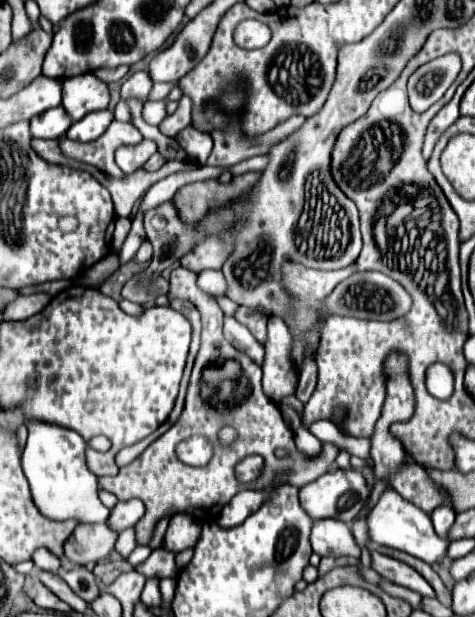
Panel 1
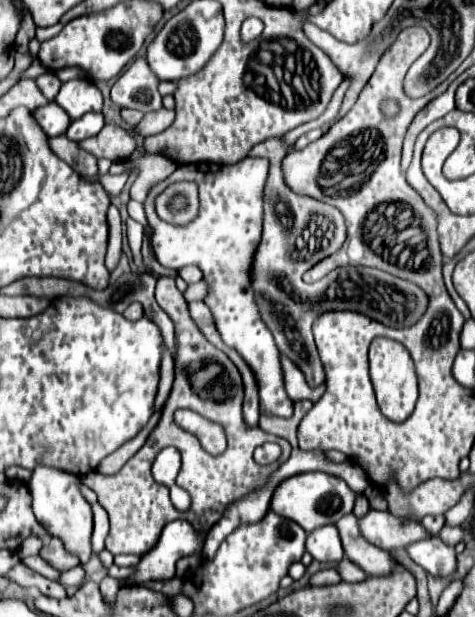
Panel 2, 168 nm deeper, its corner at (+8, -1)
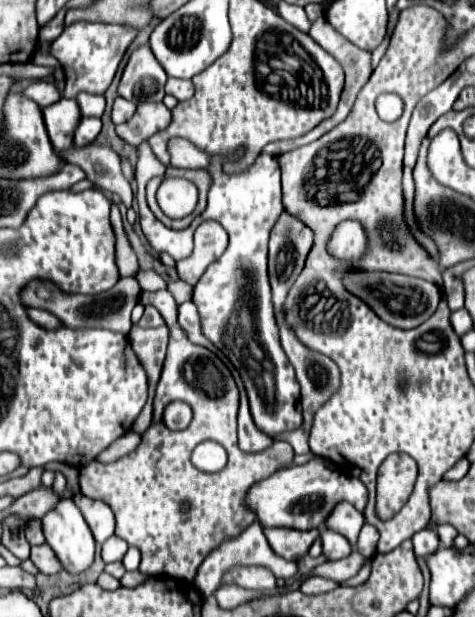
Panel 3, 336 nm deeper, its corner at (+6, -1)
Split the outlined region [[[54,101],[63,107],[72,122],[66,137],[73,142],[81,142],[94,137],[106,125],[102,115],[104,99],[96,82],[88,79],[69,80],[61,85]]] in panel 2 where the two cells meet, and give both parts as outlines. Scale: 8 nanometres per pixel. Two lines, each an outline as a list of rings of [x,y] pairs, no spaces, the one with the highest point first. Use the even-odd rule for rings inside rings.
[[[88,79],[69,80],[61,85],[58,93],[54,101],[67,111],[71,120],[90,112],[102,112],[104,99],[96,82]]]
[[[90,112],[79,119],[72,120],[71,125],[67,128],[66,137],[73,142],[81,142],[97,135],[105,125],[102,112]]]

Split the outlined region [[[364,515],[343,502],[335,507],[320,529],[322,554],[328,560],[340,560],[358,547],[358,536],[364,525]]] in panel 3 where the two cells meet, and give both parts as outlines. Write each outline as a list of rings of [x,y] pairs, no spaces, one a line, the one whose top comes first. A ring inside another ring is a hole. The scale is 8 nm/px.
[[[343,502],[338,507],[335,507],[323,527],[343,535],[349,541],[349,544],[352,545],[352,550],[356,550],[358,536],[364,522],[363,513],[357,511],[353,505]]]
[[[327,528],[320,529],[320,539],[322,544],[322,554],[328,560],[340,560],[346,558],[352,552],[352,545],[349,544],[349,541]]]

